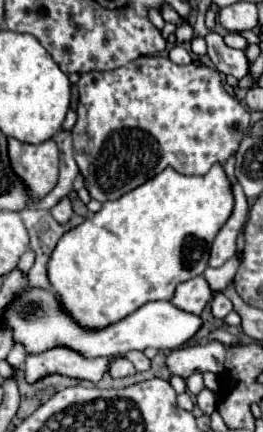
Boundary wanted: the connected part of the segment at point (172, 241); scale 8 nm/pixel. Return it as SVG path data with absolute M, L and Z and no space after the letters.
M215 164L207 174L203 176L183 176L179 174L177 170L173 168L165 168L161 174L157 174L155 178L147 180L145 184L141 184L139 188L123 194L119 200L113 200L113 202L105 202L103 208L91 216L87 216L87 220L69 230L59 242L57 242L57 248L49 260L49 280L51 280L51 286L53 290L59 294L59 300L61 300L61 306L73 316L73 320L77 320L81 326L85 328L105 328L125 316L129 316L131 312L135 312L139 306L143 306L145 302L151 302L151 300L171 300L173 292L175 292L175 286L183 280L191 280L195 276L201 276L203 270L207 268L207 260L209 260L209 250L211 250L211 244L213 244L213 238L217 236L217 232L221 230L221 226L227 222L227 218L231 216L233 212L233 194L231 194L231 180L227 178L225 174L225 168L223 164Z

